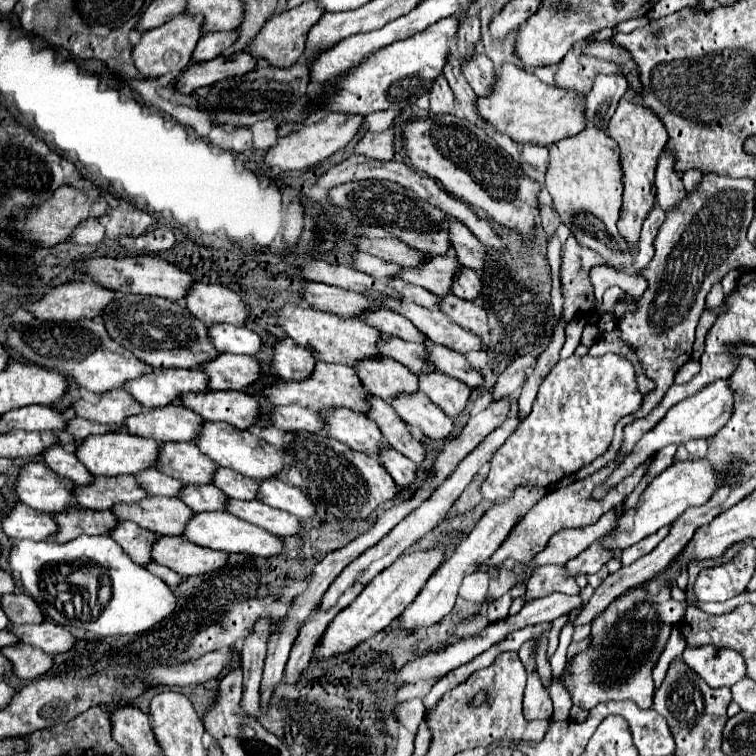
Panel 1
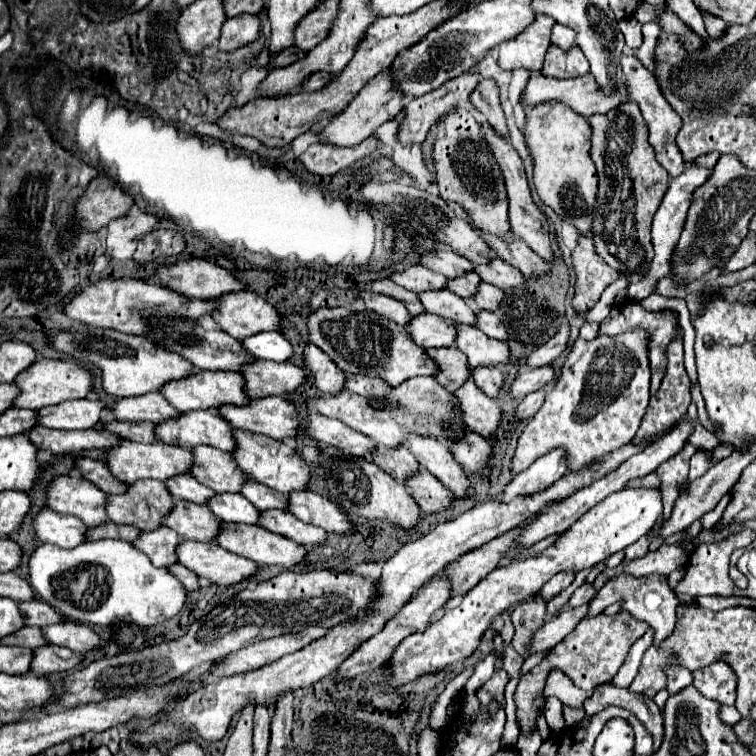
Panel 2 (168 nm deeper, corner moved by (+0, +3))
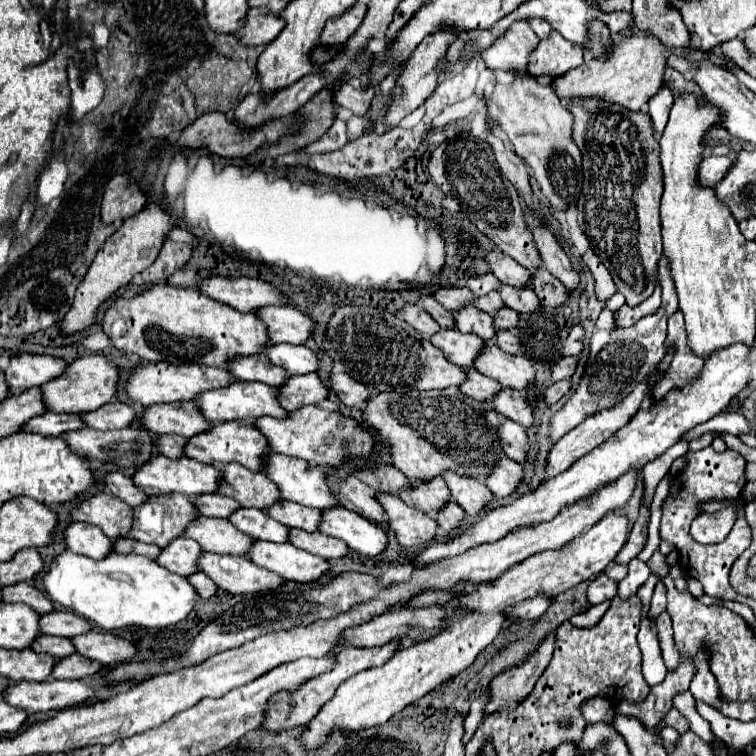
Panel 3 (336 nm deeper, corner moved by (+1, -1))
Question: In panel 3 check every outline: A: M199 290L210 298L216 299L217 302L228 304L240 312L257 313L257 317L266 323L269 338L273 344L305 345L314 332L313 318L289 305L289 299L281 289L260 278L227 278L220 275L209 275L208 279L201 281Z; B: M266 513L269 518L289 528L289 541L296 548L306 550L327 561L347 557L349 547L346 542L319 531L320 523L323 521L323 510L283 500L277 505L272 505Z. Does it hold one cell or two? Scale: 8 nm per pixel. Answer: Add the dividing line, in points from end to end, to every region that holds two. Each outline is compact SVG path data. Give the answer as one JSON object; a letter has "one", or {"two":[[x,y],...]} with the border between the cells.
{"A":{"two":[[288,305],[268,305],[257,313]]},"B":{"two":[[289,529],[299,528],[309,532],[318,531]]}}

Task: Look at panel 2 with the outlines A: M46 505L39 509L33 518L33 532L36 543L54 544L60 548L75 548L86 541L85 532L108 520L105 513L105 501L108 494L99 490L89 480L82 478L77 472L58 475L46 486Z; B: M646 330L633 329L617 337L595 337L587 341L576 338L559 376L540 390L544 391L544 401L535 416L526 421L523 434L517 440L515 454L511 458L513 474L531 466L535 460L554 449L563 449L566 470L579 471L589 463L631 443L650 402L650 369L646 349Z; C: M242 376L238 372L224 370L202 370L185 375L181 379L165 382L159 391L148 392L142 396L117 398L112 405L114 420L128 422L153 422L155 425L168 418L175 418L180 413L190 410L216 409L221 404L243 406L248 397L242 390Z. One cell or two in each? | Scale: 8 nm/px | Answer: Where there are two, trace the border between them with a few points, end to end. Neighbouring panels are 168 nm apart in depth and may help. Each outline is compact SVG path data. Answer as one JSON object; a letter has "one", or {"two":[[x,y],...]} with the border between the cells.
{"A":{"two":[[45,505],[58,513],[75,515],[88,526]]},"B":"one","C":{"two":[[159,391],[169,403],[180,412]]}}

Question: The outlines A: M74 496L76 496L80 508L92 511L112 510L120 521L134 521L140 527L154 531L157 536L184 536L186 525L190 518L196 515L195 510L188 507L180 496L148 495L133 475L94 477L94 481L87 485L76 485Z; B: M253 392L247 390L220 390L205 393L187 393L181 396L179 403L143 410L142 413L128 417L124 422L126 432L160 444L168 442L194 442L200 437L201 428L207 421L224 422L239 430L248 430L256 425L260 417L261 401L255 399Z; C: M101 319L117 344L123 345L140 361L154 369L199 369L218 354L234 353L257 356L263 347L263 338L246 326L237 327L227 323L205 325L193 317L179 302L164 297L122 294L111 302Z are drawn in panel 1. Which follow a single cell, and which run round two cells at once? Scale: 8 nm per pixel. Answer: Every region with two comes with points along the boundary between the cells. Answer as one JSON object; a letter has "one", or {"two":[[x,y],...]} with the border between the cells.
{"A":{"two":[[148,495],[136,502],[119,502],[112,510]]},"B":{"two":[[179,403],[194,410],[205,422]]},"C":{"two":[[208,326],[209,340],[219,353]]}}

